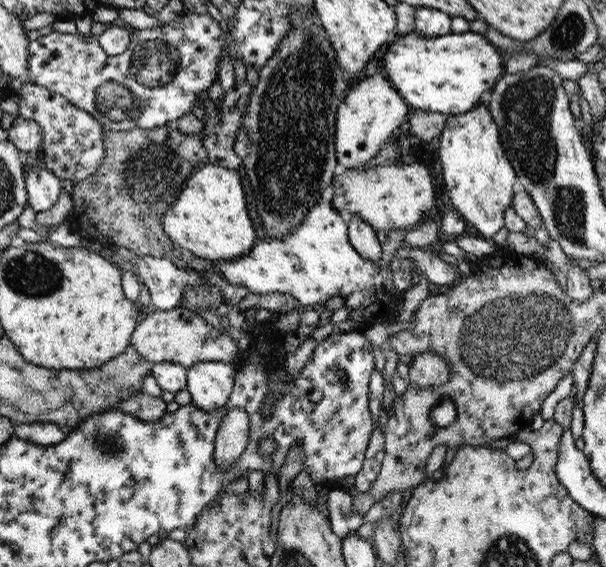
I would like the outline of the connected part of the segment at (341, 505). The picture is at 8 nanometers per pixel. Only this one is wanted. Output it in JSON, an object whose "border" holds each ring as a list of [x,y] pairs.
{"border":[[[338,487],[332,488],[328,492],[326,506],[332,530],[341,539],[348,532],[355,532],[362,526],[365,514],[354,512],[354,498],[348,494],[348,491]]]}

